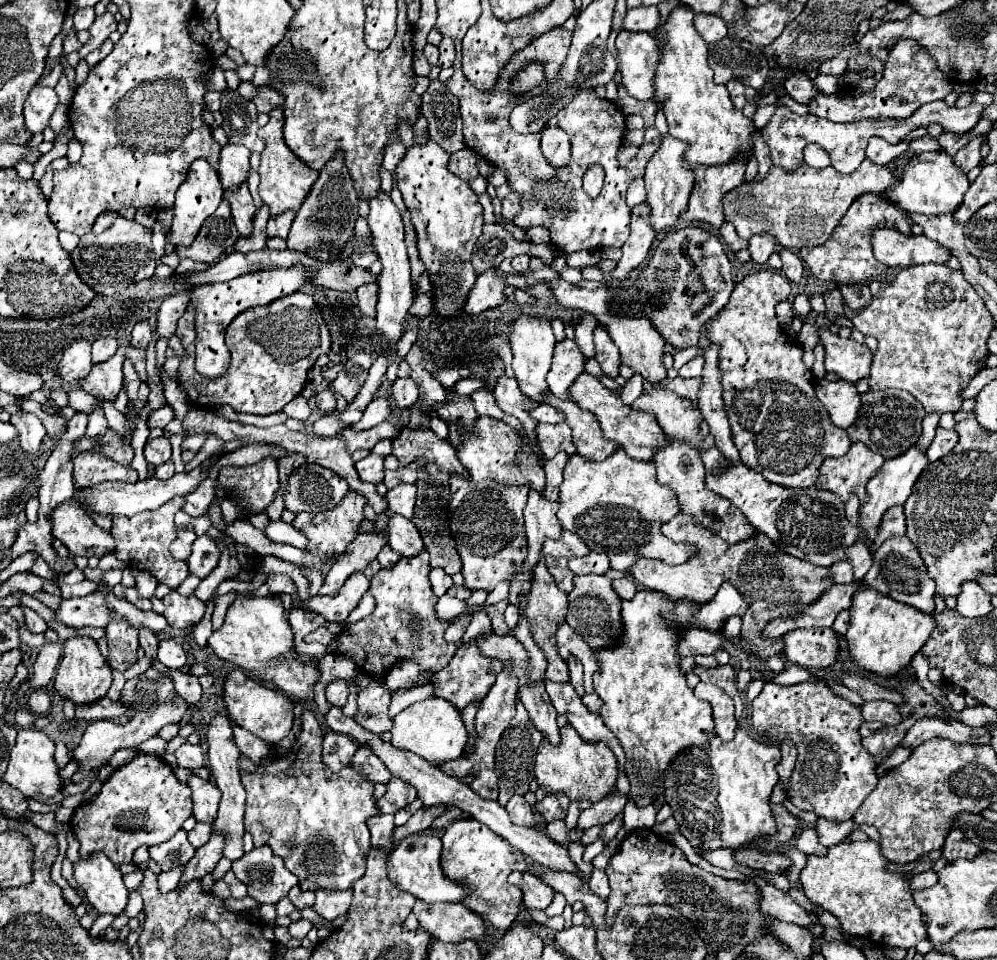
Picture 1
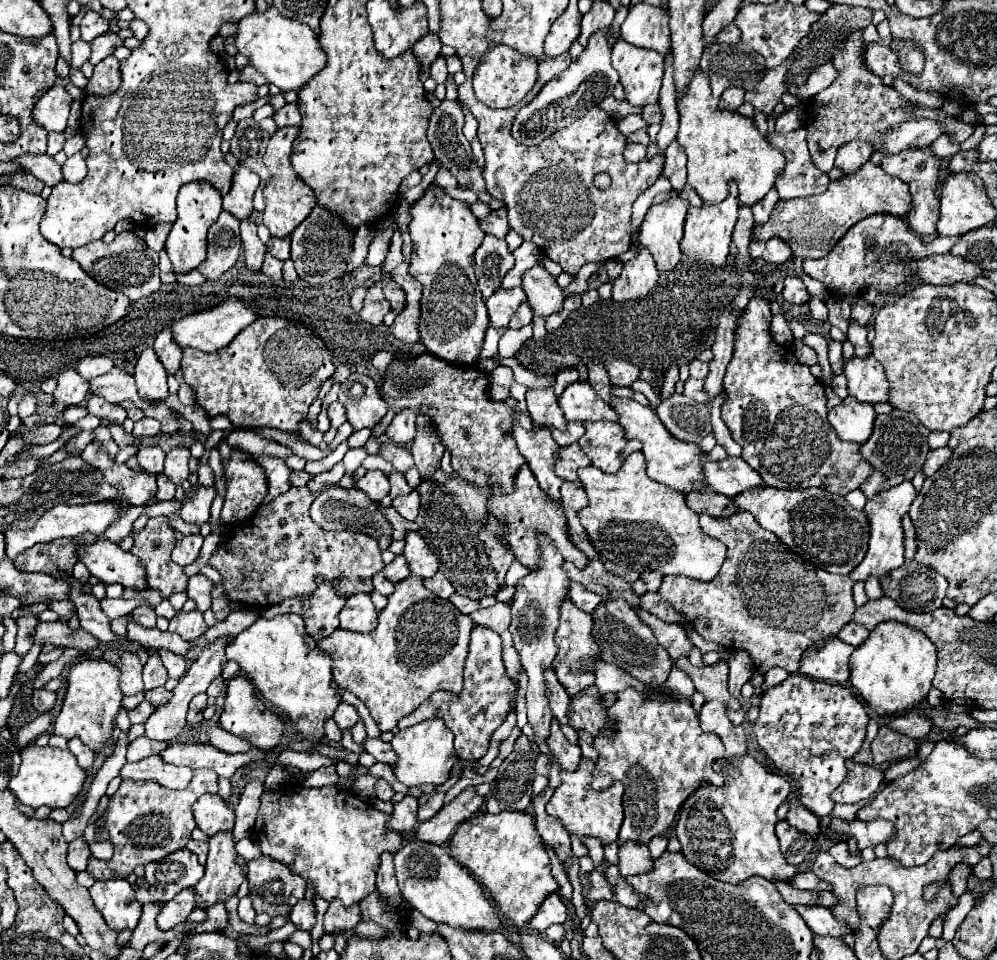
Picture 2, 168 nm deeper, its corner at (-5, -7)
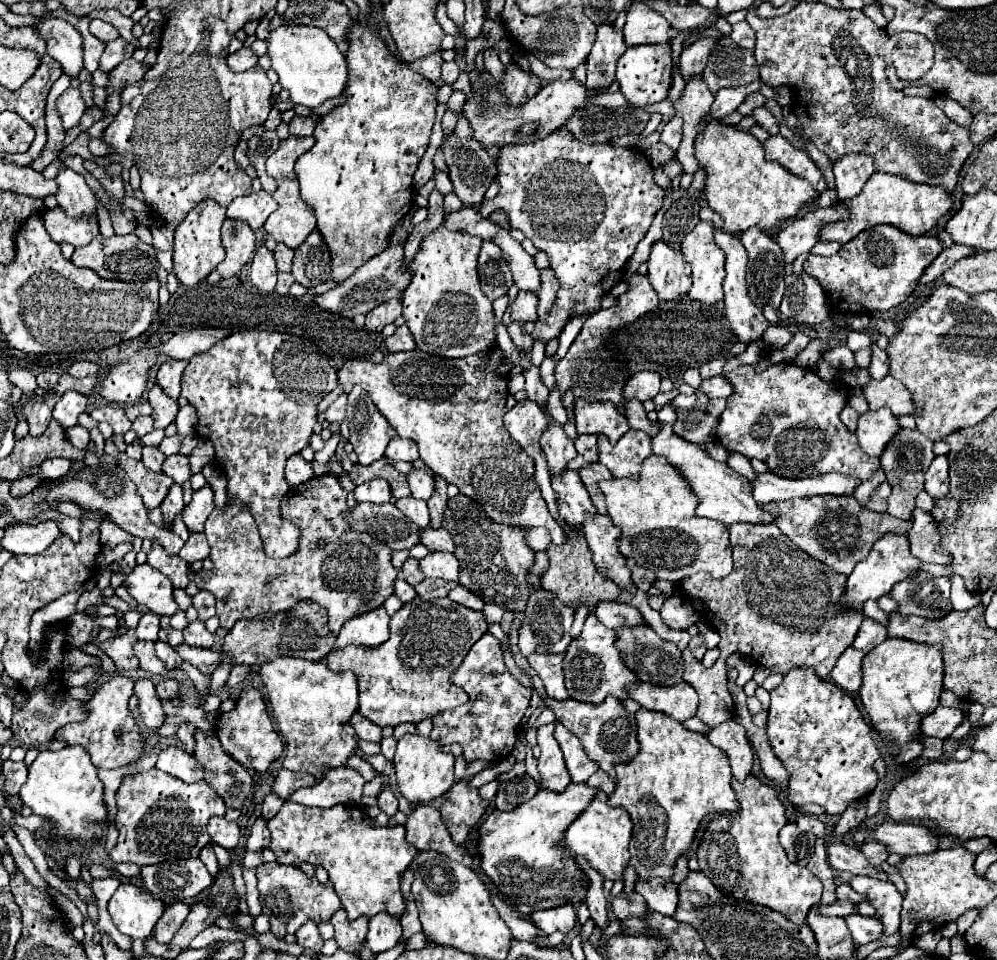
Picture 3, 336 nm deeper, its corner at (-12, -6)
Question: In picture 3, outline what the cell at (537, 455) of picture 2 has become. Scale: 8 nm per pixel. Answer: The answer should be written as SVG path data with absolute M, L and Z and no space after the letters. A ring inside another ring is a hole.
M565 468L561 474L551 476L553 490L557 494L557 504L559 504L559 514L565 522L571 522L573 526L583 524L583 514L591 514L595 508L583 482L579 482L579 476Z

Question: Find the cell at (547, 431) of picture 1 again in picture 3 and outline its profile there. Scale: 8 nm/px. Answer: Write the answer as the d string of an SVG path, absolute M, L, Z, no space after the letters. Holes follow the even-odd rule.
M589 462L589 464L581 466L577 474L579 474L581 482L585 484L585 488L587 488L587 492L589 492L589 496L591 496L591 500L593 500L595 508L599 510L599 514L607 514L605 498L603 498L603 492L599 490L599 486L597 486L597 484L599 484L601 480L613 478L613 476L609 474L609 470L607 470L601 462Z

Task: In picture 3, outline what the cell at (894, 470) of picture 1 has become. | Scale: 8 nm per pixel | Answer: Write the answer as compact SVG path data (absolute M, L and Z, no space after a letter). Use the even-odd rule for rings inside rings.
M887 532L881 540L875 542L875 546L873 546L873 550L869 552L867 560L859 562L859 564L855 566L855 570L851 572L851 576L849 576L849 580L847 580L847 586L845 586L845 594L843 594L843 598L841 598L841 606L843 606L843 608L855 608L855 610L859 610L867 598L877 600L879 596L889 594L891 588L893 588L897 582L905 580L905 578L907 578L911 572L915 572L917 568L921 568L921 562L911 556L907 534Z

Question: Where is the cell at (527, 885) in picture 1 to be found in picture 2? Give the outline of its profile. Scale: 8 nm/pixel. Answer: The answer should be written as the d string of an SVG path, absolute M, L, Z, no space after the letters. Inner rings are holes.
M552 893L546 897L546 901L540 905L538 913L528 921L528 925L534 931L544 933L550 925L564 923L564 921L566 921L566 905L560 901L558 893Z

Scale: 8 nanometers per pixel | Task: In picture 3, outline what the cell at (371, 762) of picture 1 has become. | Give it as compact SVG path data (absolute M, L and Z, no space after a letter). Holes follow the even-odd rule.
M385 788L385 790L379 794L377 802L379 802L379 808L381 808L383 812L387 812L387 816L393 816L393 814L397 812L397 798L393 796L391 788Z

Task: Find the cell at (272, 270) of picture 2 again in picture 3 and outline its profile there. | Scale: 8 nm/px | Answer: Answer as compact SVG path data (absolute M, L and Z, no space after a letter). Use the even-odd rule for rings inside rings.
M279 272L277 274L277 292L279 294L289 294L289 288L291 288L293 282L295 282L295 278L293 278L291 272Z

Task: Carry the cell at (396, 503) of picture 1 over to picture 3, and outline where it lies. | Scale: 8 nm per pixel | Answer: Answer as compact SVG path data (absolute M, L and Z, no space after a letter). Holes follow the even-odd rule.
M403 498L403 500L395 500L395 506L417 526L425 528L429 524L429 510L427 510L427 504L423 500Z

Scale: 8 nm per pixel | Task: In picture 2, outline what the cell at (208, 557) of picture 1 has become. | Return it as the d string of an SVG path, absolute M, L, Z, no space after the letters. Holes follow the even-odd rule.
M194 575L188 579L188 589L186 595L190 599L196 601L196 609L200 613L204 613L206 609L210 609L210 591L212 591L212 581L206 579L204 575Z

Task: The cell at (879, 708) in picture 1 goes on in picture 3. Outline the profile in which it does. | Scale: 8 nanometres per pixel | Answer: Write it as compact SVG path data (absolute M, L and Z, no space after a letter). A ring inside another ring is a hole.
M937 706L935 712L927 714L921 720L921 732L925 736L935 736L935 738L947 738L961 722L963 722L963 712L959 708L945 708Z

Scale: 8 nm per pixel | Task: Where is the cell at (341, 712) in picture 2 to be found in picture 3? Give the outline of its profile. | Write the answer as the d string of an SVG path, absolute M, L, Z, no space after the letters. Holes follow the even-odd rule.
M359 712L353 714L351 726L355 728L355 732L357 732L359 738L371 740L371 742L381 742L381 726L375 726L371 720L363 718Z

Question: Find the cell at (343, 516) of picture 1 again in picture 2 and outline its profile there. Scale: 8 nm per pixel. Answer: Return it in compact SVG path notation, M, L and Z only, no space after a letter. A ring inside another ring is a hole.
M325 484L320 491L315 493L311 492L306 485L291 487L288 493L272 499L272 503L260 505L252 519L228 527L226 543L218 545L218 549L212 553L212 557L208 561L208 565L212 565L222 577L222 581L218 585L214 585L214 589L212 589L212 611L218 621L224 621L228 617L228 613L232 611L228 601L234 601L238 605L250 605L252 609L264 609L264 607L280 603L288 597L310 595L312 591L316 591L318 581L336 583L336 591L340 591L340 595L344 595L344 599L348 599L350 595L356 595L356 593L372 593L374 591L372 581L362 581L362 579L372 579L372 575L376 575L378 571L384 569L384 563L380 559L378 541L368 535L360 535L360 533L331 533L324 529L318 529L318 525L310 517L310 504L321 491L333 485L338 486L338 484Z

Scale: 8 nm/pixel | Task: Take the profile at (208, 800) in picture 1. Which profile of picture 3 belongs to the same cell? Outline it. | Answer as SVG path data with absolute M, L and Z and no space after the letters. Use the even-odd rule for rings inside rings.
M211 816L207 822L207 832L213 842L223 846L225 850L233 850L239 842L239 826L223 816Z

